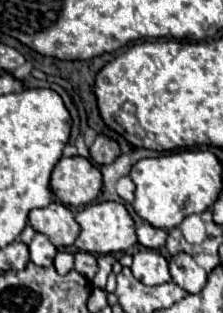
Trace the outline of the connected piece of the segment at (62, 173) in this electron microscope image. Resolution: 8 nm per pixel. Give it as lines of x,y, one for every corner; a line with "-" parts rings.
63,157
51,173
51,191
63,205
91,203
101,185
101,173
83,157

